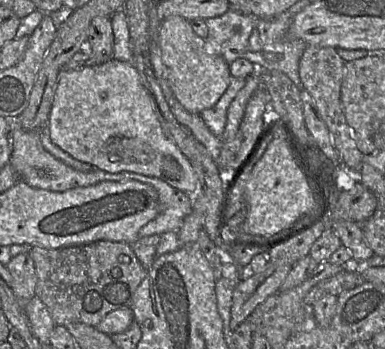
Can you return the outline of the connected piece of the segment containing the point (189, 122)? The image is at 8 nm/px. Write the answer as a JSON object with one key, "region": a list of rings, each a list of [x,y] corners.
{"region":[[[172,96],[167,100],[167,103],[176,121],[205,146],[212,159],[217,163],[223,144],[221,138],[209,130],[200,114],[191,113],[184,109],[175,97]]]}

